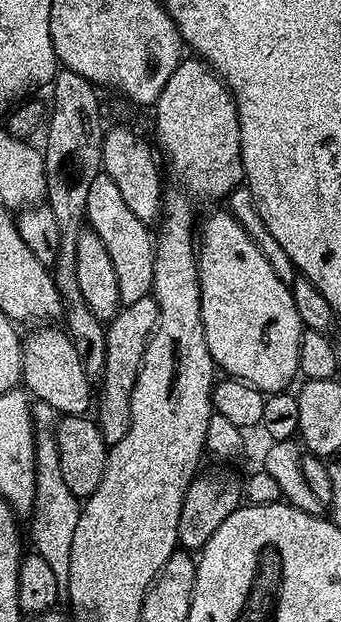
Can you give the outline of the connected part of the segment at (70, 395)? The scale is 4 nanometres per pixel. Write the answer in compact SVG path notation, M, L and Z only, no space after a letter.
M44 325L23 340L24 374L22 383L37 400L46 402L61 416L82 415L93 406L94 387L68 332L56 325Z

